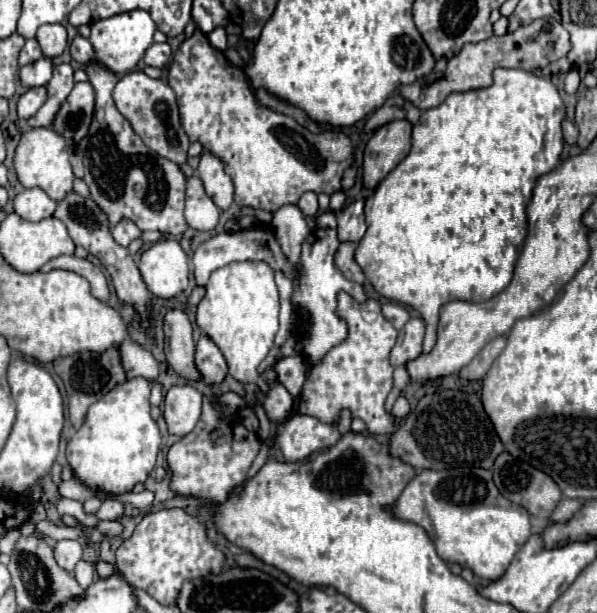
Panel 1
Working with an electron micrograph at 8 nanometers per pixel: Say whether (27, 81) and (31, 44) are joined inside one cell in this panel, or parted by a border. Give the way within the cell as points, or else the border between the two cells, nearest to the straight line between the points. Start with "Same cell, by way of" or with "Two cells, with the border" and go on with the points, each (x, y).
Two cells, with the border (19, 66), (35, 63), (36, 61), (39, 61), (42, 57), (45, 56)

